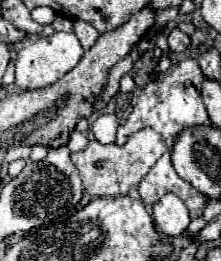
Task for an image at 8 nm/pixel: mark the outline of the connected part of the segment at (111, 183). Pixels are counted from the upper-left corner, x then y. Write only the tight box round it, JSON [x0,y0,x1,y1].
[72,129,166,197]

